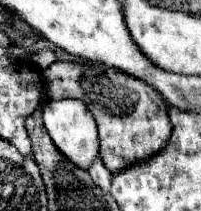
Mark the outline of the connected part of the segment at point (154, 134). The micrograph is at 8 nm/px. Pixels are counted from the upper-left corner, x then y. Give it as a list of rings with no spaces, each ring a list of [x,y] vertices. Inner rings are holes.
[[[53,62],[45,70],[45,82],[47,82],[51,100],[77,98],[77,100],[83,100],[85,106],[91,110],[91,114],[95,116],[97,128],[99,128],[99,140],[101,140],[99,156],[111,174],[117,174],[141,160],[149,160],[151,156],[161,152],[167,146],[167,140],[171,138],[169,112],[167,112],[167,106],[161,94],[153,90],[149,84],[129,78],[119,70],[109,70],[103,64],[91,64],[91,62]]]

